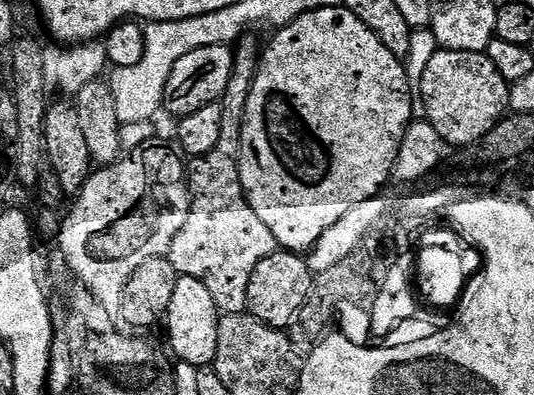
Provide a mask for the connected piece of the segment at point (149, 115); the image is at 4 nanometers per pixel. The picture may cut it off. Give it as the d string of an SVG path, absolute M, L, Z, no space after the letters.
M153 32L145 33L145 56L141 56L141 64L129 64L129 68L121 68L120 70L112 69L111 82L109 82L109 88L113 92L113 104L117 108L117 120L122 125L136 124L142 121L152 121L156 116L155 113L160 113L163 110L163 96L165 94L165 84L169 80L169 72L173 72L173 64L177 64L177 60L181 60L181 56L185 56L193 49L193 41L187 34L153 34Z

